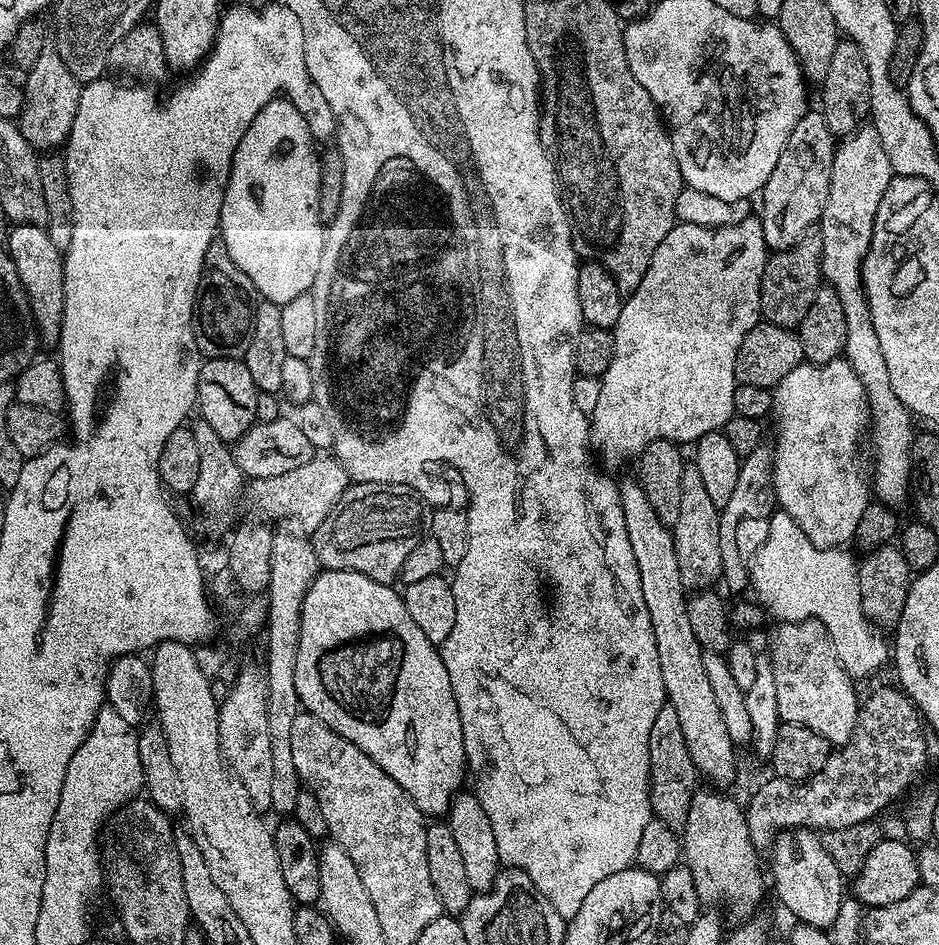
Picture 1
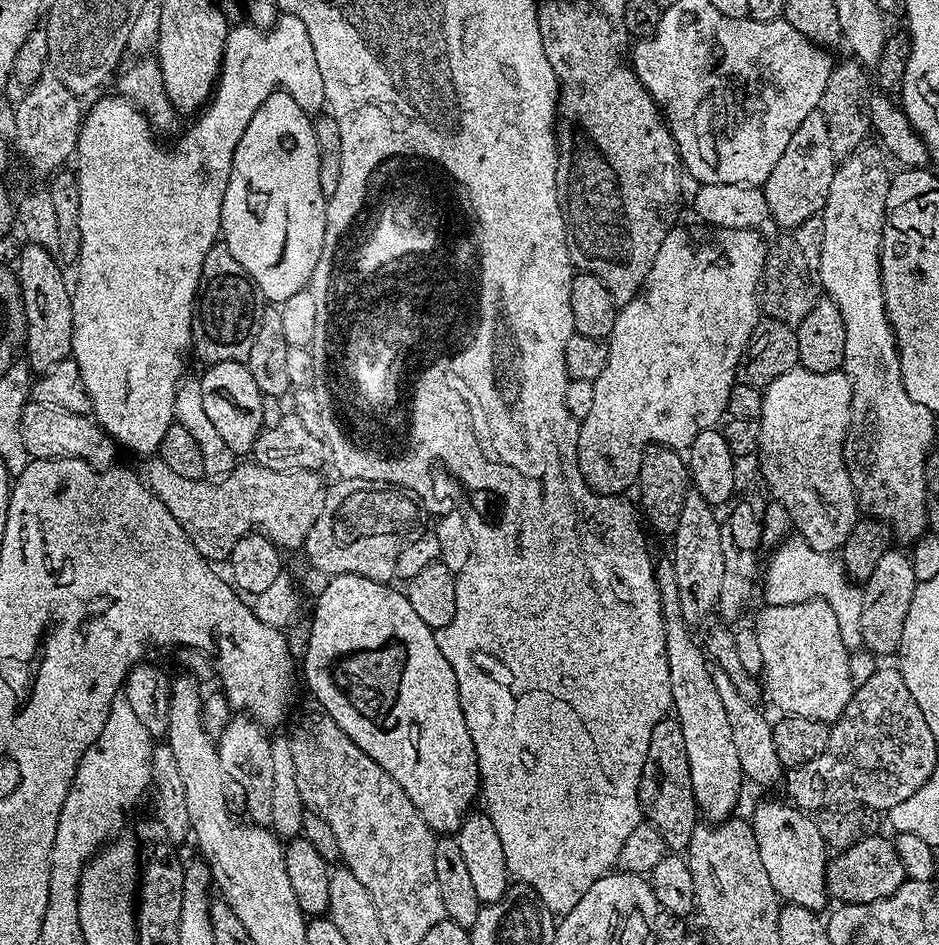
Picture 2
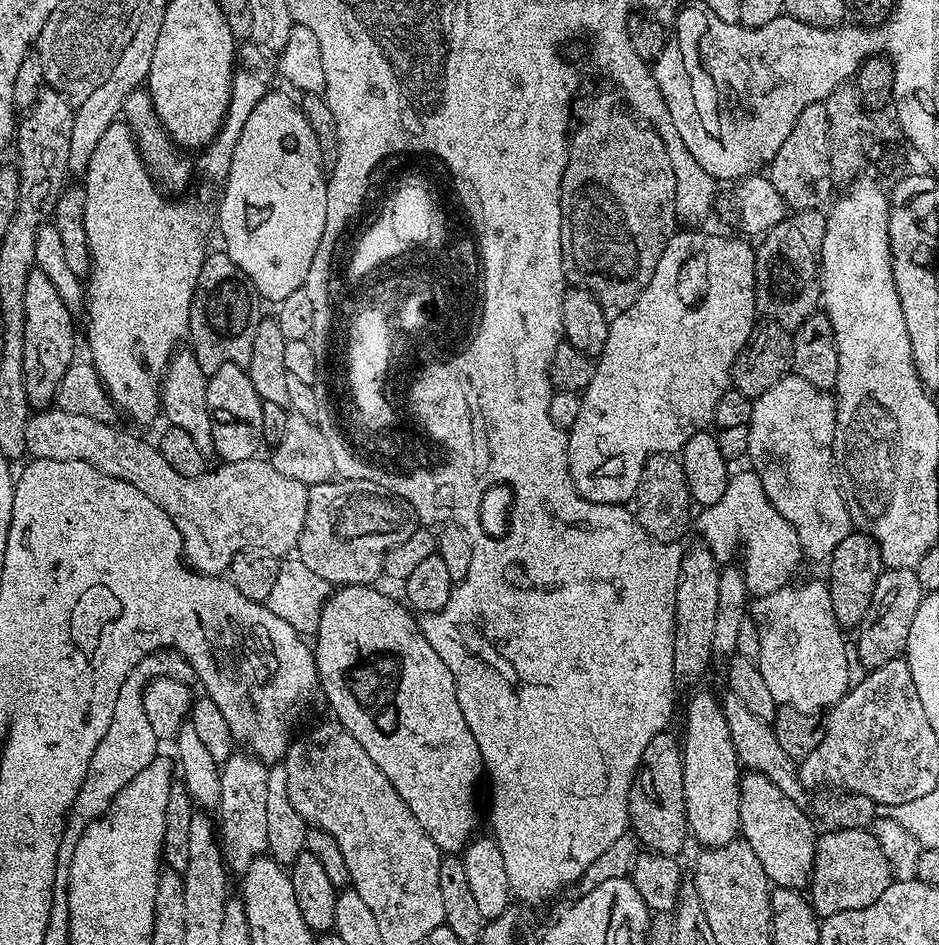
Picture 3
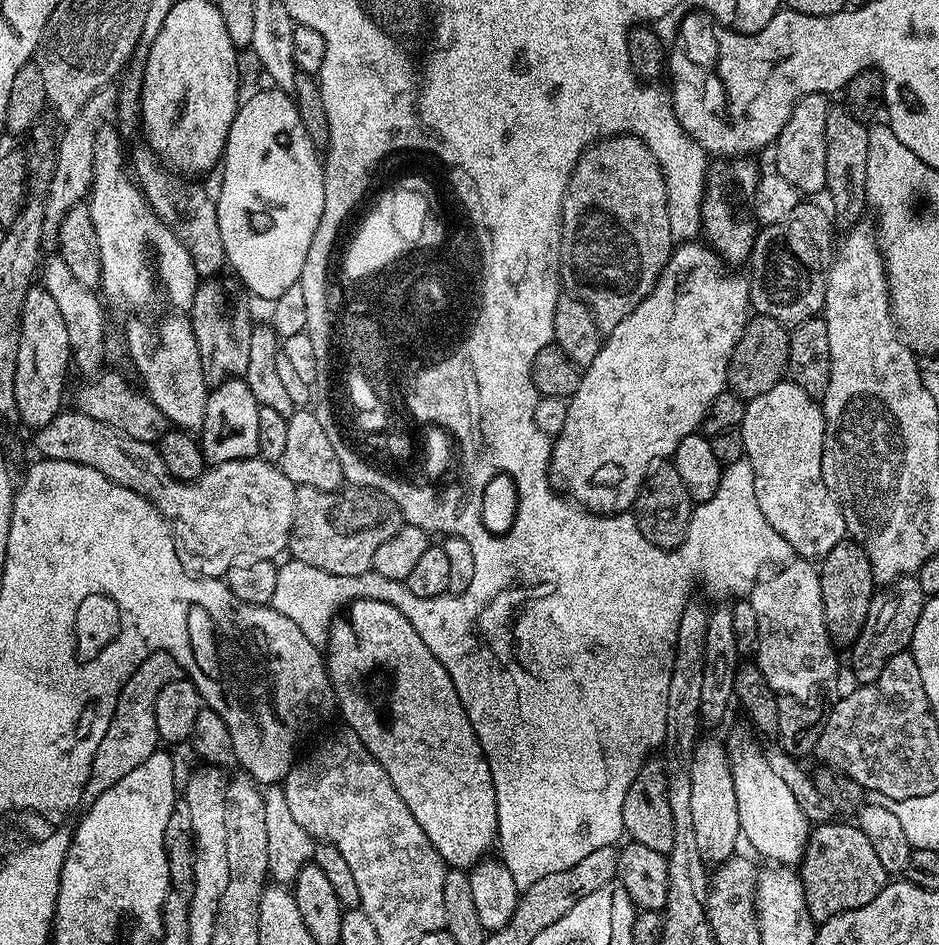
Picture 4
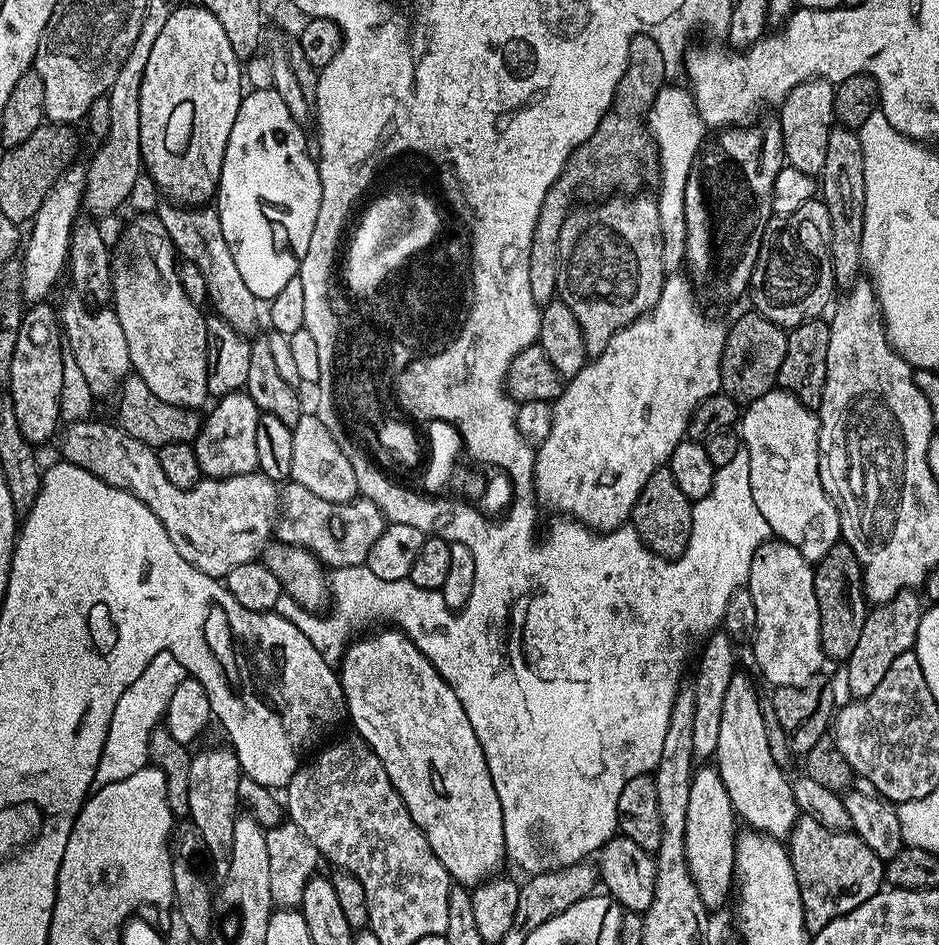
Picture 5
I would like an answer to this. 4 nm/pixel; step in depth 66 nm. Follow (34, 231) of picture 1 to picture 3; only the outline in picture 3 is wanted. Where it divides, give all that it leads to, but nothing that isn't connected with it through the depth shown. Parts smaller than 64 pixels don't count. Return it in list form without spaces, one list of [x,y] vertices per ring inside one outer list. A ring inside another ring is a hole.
[[[33,270],[26,278],[26,318],[24,319],[24,377],[26,398],[33,409],[43,410],[56,399],[62,374],[77,359],[76,328],[72,325],[73,309],[62,302],[54,282],[46,274]]]

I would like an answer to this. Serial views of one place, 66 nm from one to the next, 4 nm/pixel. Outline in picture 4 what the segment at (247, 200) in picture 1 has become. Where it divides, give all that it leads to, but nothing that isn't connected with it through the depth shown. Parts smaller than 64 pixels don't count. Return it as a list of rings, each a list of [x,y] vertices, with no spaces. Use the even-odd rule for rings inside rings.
[[[268,86],[265,92],[256,92],[241,103],[224,147],[223,168],[224,181],[215,201],[227,267],[240,275],[241,282],[254,295],[261,296],[265,302],[277,300],[290,286],[300,282],[306,250],[310,250],[310,242],[314,242],[314,230],[318,230],[318,222],[322,222],[324,205],[324,165],[289,93]]]

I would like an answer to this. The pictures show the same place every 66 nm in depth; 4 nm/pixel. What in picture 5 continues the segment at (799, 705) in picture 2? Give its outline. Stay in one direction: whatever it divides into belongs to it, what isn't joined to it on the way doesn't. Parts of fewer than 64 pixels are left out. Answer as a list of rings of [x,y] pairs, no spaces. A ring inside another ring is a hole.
[[[769,538],[754,554],[750,562],[750,574],[746,591],[750,598],[754,598],[754,610],[758,614],[756,623],[756,639],[751,641],[750,649],[756,655],[756,664],[760,672],[776,688],[786,686],[803,687],[817,679],[820,667],[826,664],[826,657],[822,650],[822,638],[820,637],[820,611],[818,610],[818,598],[814,590],[814,568],[794,546],[790,546],[784,540]]]

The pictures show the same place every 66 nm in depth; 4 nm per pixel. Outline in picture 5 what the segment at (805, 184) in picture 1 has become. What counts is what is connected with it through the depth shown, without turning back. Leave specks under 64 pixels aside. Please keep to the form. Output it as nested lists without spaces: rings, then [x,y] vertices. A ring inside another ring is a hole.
[[[808,80],[805,84],[794,86],[790,90],[788,97],[779,105],[780,117],[778,123],[780,133],[784,138],[784,159],[789,165],[798,170],[802,170],[807,176],[815,177],[823,173],[824,163],[826,162],[826,142],[830,142],[830,134],[836,120],[836,89],[829,81]]]

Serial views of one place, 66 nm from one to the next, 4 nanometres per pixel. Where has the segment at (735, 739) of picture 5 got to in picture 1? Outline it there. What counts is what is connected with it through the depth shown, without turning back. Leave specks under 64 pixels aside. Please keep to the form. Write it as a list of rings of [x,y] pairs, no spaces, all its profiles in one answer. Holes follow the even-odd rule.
[[[785,830],[775,837],[771,852],[770,888],[776,891],[785,910],[797,916],[795,919],[801,923],[831,929],[846,899],[846,878],[838,870],[834,858],[826,854],[826,846],[822,846],[819,835],[812,830]]]

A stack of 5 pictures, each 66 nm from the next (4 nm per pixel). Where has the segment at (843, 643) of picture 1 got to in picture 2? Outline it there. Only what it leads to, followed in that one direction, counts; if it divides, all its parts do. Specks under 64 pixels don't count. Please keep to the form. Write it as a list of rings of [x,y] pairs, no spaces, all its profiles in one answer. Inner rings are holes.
[[[788,538],[775,545],[772,557],[767,557],[766,571],[762,576],[762,596],[764,592],[765,601],[776,606],[786,606],[787,604],[801,604],[807,600],[825,600],[836,612],[840,633],[844,635],[845,641],[855,641],[860,635],[860,610],[862,607],[859,599],[851,600],[851,596],[857,595],[858,588],[853,581],[849,580],[847,572],[844,571],[843,564],[835,555],[827,552],[814,550],[807,542],[799,538]]]

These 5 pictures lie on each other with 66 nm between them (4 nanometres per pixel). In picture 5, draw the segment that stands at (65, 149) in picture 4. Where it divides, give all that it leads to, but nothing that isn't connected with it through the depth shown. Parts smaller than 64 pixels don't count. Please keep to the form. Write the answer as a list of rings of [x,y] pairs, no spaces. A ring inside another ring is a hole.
[[[83,163],[69,164],[64,173],[54,182],[54,186],[50,186],[46,198],[42,198],[42,206],[38,206],[38,214],[34,214],[31,218],[30,227],[27,229],[29,230],[28,245],[24,248],[24,256],[22,255],[24,299],[29,305],[47,301],[56,279],[65,275],[68,267],[70,234],[82,210],[87,177],[88,169]]]

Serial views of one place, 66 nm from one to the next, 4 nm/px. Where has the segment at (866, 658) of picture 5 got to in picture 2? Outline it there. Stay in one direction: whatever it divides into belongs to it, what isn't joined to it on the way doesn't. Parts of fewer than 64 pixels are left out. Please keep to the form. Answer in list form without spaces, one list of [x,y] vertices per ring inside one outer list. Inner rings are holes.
[[[889,550],[878,558],[874,574],[863,585],[863,607],[860,610],[859,639],[876,656],[888,656],[897,651],[902,642],[902,626],[906,626],[906,613],[910,610],[910,601],[914,598],[917,580],[914,578],[911,559],[895,550]]]

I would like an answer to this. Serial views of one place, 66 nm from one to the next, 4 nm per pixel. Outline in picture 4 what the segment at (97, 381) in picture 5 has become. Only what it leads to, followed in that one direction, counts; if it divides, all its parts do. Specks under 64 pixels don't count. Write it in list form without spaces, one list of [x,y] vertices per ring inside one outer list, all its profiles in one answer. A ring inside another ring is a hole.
[[[52,254],[49,260],[47,257],[43,261],[42,287],[53,296],[54,302],[58,302],[58,311],[62,313],[62,319],[66,322],[66,331],[70,337],[72,364],[88,372],[84,374],[99,373],[105,367],[103,366],[104,335],[108,332],[108,324],[104,321],[104,308],[100,305],[101,297],[93,289],[82,286],[82,282],[78,282],[78,278],[66,266],[66,262],[62,262],[59,254]]]

